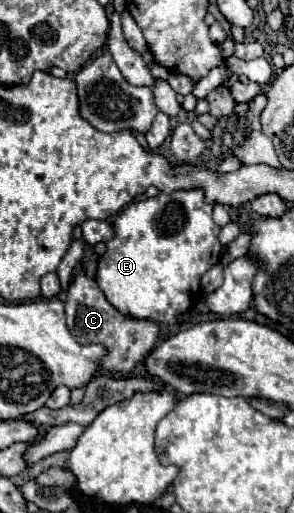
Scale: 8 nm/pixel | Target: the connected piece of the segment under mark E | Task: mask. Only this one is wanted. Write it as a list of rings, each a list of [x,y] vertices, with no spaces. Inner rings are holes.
[[[177,190],[171,194],[159,194],[155,198],[143,198],[125,206],[115,222],[115,236],[107,242],[107,252],[97,264],[97,284],[105,298],[125,316],[151,318],[159,324],[179,324],[179,314],[187,314],[199,300],[201,276],[223,256],[223,246],[217,240],[219,226],[211,218],[213,206],[203,202],[199,190]]]

